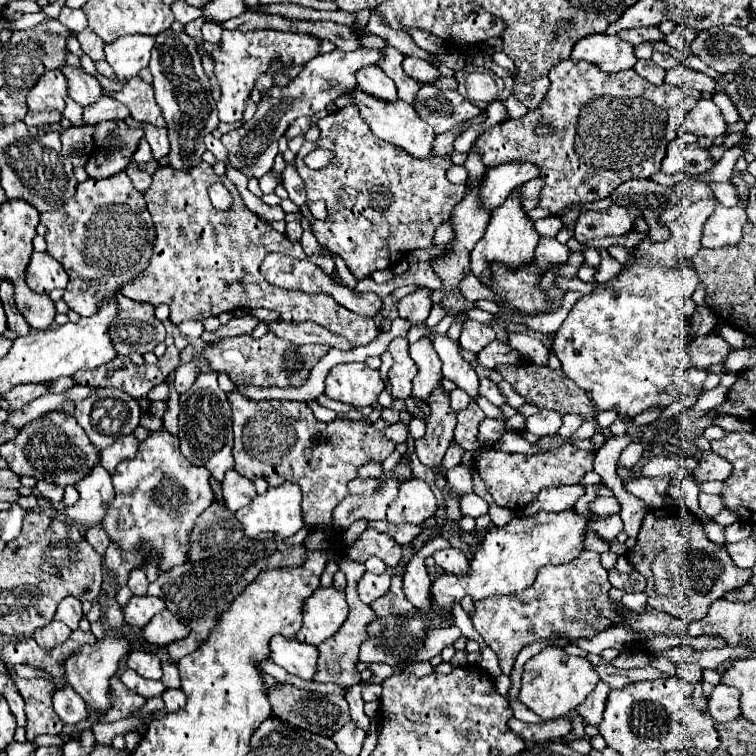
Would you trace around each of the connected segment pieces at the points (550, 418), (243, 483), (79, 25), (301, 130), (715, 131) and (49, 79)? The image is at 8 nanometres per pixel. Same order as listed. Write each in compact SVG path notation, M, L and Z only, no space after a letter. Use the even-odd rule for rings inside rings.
M540 409L540 413L526 419L526 431L536 437L556 435L560 425L562 425L562 415L548 409Z
M234 469L226 471L226 477L222 481L222 493L224 493L224 505L232 513L236 513L240 507L248 505L256 497L254 483L242 477L240 473L236 473Z
M62 7L62 11L60 11L60 23L62 25L66 25L70 31L82 31L82 29L86 29L88 27L88 21L86 21L86 15L84 15L84 11L82 9L70 9L70 7Z
M300 117L300 119L296 119L296 121L288 127L288 131L286 131L284 137L290 141L290 139L294 139L294 137L304 135L308 129L310 129L310 119L308 119L308 117Z
M700 99L686 115L684 127L686 127L686 131L692 131L694 135L706 135L706 137L714 139L726 131L726 121L724 121L720 109L712 101Z
M62 71L44 73L36 87L30 89L26 103L32 111L64 111L64 99L68 97L68 83Z

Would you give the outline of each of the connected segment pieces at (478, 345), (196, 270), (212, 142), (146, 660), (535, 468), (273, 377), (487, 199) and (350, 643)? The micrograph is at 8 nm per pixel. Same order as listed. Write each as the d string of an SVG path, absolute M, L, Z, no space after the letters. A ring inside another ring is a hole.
M466 321L462 325L462 335L460 335L460 345L464 349L470 349L472 353L478 353L482 347L492 343L496 339L494 329L490 325L478 323L478 321Z
M200 163L190 171L172 171L160 167L152 175L152 185L144 193L146 207L156 227L156 243L150 257L150 265L132 283L122 287L122 295L134 301L148 301L152 305L166 303L170 307L170 319L174 325L184 321L204 321L206 317L220 315L236 309L266 307L280 313L286 321L314 321L332 333L344 335L352 347L368 345L376 335L374 319L356 315L338 305L330 295L306 295L302 291L274 289L258 273L258 267L266 253L282 251L304 259L304 251L298 241L290 241L284 233L272 229L266 221L258 219L240 199L230 179L218 177L208 163ZM222 183L234 203L230 209L220 211L208 199L208 187Z
M210 133L210 135L206 135L204 143L206 143L206 149L208 149L208 151L212 151L212 153L214 153L214 157L216 157L218 161L224 161L224 163L228 161L226 151L224 151L224 145L220 143L220 139L216 139L216 137Z
M132 651L128 655L126 667L140 673L140 677L144 677L144 679L160 679L162 677L160 659L156 653L150 653L150 651Z
M572 445L560 447L556 451L544 453L544 455L522 455L522 453L502 453L496 449L486 449L478 459L476 459L476 469L486 483L488 491L492 493L496 505L522 511L526 505L530 505L542 489L552 489L552 487L564 487L564 485L574 485L580 483L582 477L592 471L592 451L582 451Z
M266 333L262 339L254 341L248 335L242 337L230 337L230 339L222 339L216 347L206 347L202 351L202 357L206 359L208 367L218 371L218 373L228 373L230 379L234 381L234 385L254 385L254 387L298 387L303 385L308 377L308 373L315 364L328 353L330 346L322 345L302 345L296 346L278 339L272 333ZM294 349L302 355L304 363L300 367L298 373L286 371L282 369L282 353Z
M502 163L486 171L482 187L482 203L486 209L496 209L510 195L514 187L524 185L526 181L538 177L540 171L532 163Z
M342 557L340 561L340 569L346 573L348 577L348 587L346 587L346 601L350 605L350 613L348 613L348 619L344 621L344 625L338 629L338 633L330 639L326 639L324 643L318 645L318 651L320 651L320 657L318 657L318 671L314 675L314 681L316 683L336 683L340 687L352 687L356 683L360 683L360 673L356 671L356 663L358 663L358 647L362 645L362 641L366 639L366 625L374 619L374 611L370 609L370 605L364 605L360 599L358 599L358 591L356 591L356 583L358 579L366 573L366 567L362 563L354 563L352 559L348 557Z

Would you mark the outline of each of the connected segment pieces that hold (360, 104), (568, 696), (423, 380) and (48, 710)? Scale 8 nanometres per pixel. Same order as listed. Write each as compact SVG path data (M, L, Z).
M352 91L352 97L354 97L354 105L360 109L362 117L366 119L366 123L370 125L372 133L384 141L390 141L398 147L402 147L404 151L408 151L412 157L416 159L430 159L434 157L434 139L436 139L436 133L432 131L432 127L428 127L428 123L424 123L418 115L416 115L416 109L404 101L396 101L396 103L384 103L372 95L366 95L364 91Z
M546 647L524 665L522 689L518 699L542 719L554 719L584 703L584 699L594 691L598 679L600 677L596 675L588 659L568 655L562 647Z
M420 337L416 343L410 343L408 353L412 361L418 365L418 373L414 377L414 387L412 387L412 397L418 397L428 403L430 393L434 391L434 387L438 385L442 377L440 359L432 343L428 343L428 337Z
M14 677L20 695L26 701L26 739L32 741L38 735L56 735L62 731L64 723L52 709L52 693L56 685L44 679L20 679Z

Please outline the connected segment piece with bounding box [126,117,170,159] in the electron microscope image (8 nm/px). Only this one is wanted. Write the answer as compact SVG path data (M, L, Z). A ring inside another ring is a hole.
M128 117L126 123L128 123L130 127L140 127L140 129L144 129L144 139L150 143L152 155L154 155L156 159L162 159L162 157L168 155L170 145L168 145L168 131L166 131L166 127L152 127L150 123L138 123L138 121L132 119L132 117Z

